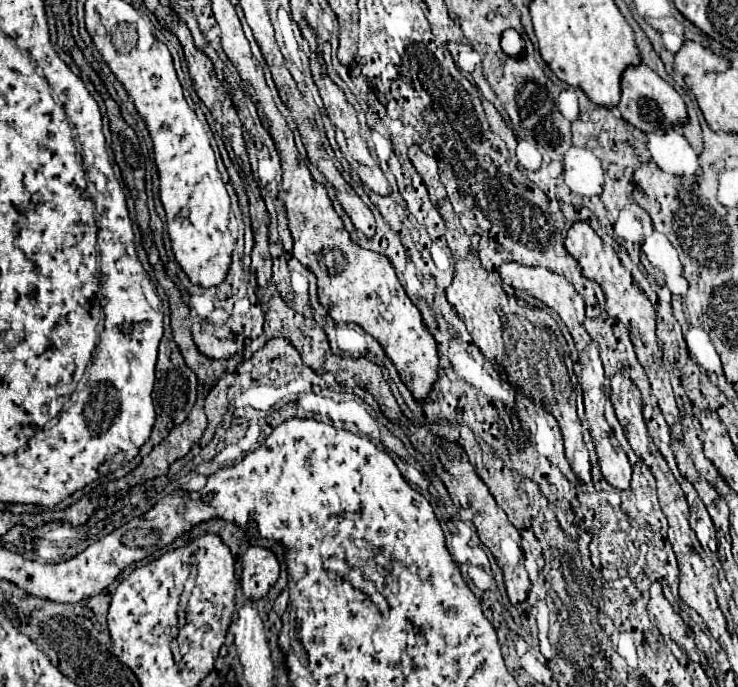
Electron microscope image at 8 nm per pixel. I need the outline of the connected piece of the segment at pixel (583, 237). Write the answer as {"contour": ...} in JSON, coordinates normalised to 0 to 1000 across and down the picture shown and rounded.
{"contour":[[[779,323],[771,332],[766,346],[766,361],[790,390],[790,402],[809,410],[817,419],[822,434],[822,443],[820,443],[822,457],[839,466],[841,472],[847,472],[847,477],[852,480],[866,530],[874,530],[874,541],[885,541],[885,547],[890,547],[890,541],[896,541],[898,515],[888,489],[888,448],[879,440],[879,434],[866,422],[855,399],[844,390],[833,364],[825,355],[820,355],[795,323]]]}

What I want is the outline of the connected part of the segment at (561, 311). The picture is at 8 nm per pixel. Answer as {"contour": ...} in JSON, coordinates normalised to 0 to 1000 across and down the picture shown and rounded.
{"contour":[[[682,384],[676,390],[676,399],[682,405],[682,410],[698,422],[709,422],[709,425],[717,425],[720,431],[725,431],[728,437],[733,437],[736,443],[741,443],[747,451],[752,451],[757,457],[757,463],[766,469],[766,475],[771,477],[776,495],[779,495],[779,504],[785,509],[785,515],[798,515],[795,509],[795,501],[801,498],[795,480],[790,477],[790,466],[793,466],[793,443],[787,437],[787,428],[782,428],[782,422],[763,405],[763,402],[755,402],[752,396],[744,396],[741,390],[717,390],[717,387],[706,387],[706,384]]]}

